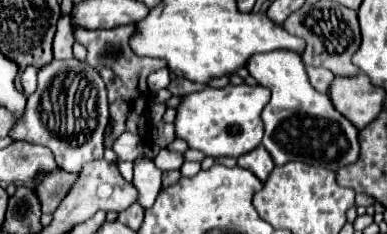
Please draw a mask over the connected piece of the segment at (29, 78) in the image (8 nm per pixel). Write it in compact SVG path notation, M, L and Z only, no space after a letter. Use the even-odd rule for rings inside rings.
M33 66L25 68L25 72L21 74L21 84L23 84L23 90L25 90L27 96L35 92L35 88L37 88L37 70Z

